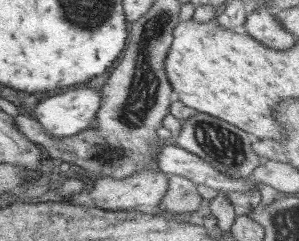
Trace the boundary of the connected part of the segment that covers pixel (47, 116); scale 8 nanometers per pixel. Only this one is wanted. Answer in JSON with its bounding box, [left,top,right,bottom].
[36,87,103,137]

